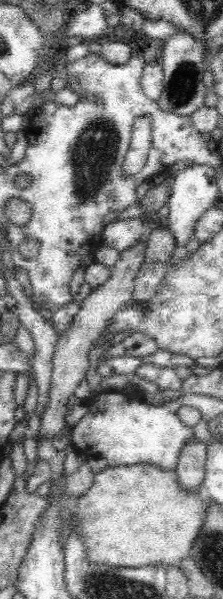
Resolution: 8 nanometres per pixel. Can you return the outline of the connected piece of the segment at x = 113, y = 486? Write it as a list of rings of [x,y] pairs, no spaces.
[[[133,464],[133,466],[125,466],[125,468],[105,468],[101,470],[99,474],[95,474],[95,480],[93,480],[93,486],[81,496],[81,498],[75,498],[69,506],[69,510],[75,514],[77,518],[77,524],[79,524],[79,532],[81,532],[81,538],[85,542],[85,550],[87,550],[87,562],[91,562],[91,566],[121,566],[121,568],[145,568],[145,566],[175,566],[175,564],[181,564],[183,560],[189,558],[191,554],[191,548],[193,548],[193,542],[199,534],[199,530],[203,528],[203,520],[205,520],[205,512],[207,512],[207,504],[201,500],[201,494],[197,490],[183,490],[179,486],[179,478],[177,478],[177,472],[175,470],[161,470],[159,466],[153,466],[153,464]]]

